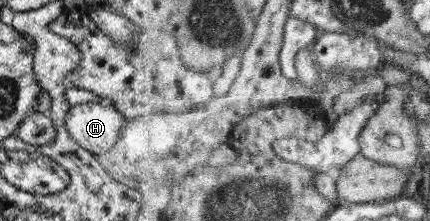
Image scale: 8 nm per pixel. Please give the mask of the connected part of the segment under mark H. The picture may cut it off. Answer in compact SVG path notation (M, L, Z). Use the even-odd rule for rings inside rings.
M92 101L69 105L64 119L65 129L71 138L74 139L74 142L95 156L108 151L114 145L125 121L126 119L123 117L123 114L118 112L112 104L101 106L99 103Z

